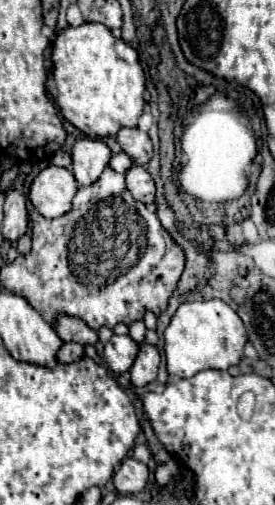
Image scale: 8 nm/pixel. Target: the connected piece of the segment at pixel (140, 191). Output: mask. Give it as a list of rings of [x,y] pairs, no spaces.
[[[131,167],[127,171],[125,179],[127,179],[127,189],[131,191],[131,195],[137,201],[141,201],[145,205],[155,203],[155,181],[143,167]]]

